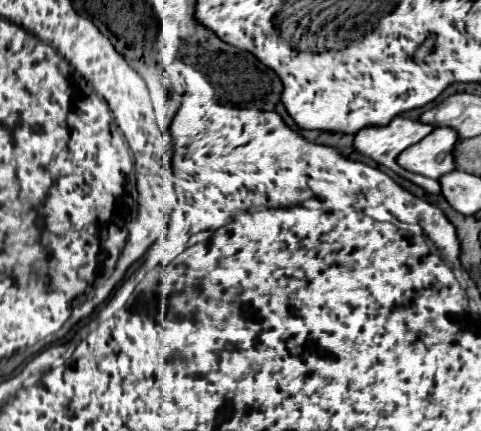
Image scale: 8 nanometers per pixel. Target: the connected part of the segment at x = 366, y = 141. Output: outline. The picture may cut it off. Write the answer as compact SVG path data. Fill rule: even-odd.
M397 116L397 118L393 118L389 124L385 124L385 126L365 126L365 128L361 128L357 134L355 134L355 150L357 152L361 152L363 156L367 156L367 158L371 158L371 160L375 160L377 164L381 164L381 166L387 166L389 170L393 170L395 174L399 174L399 176L403 176L403 178L407 178L409 182L413 182L413 184L417 184L417 186L421 186L425 192L429 192L429 194L439 194L441 192L441 188L439 188L439 182L437 180L431 180L431 178L425 178L425 176L419 176L419 174L411 174L411 172L407 172L407 170L403 170L395 160L397 160L397 156L401 154L401 150L405 150L407 146L411 146L411 144L415 144L415 142L419 142L421 138L425 138L429 132L433 130L433 126L429 126L429 124L421 124L421 122L417 122L417 120L411 120L411 118L401 118L401 116Z

